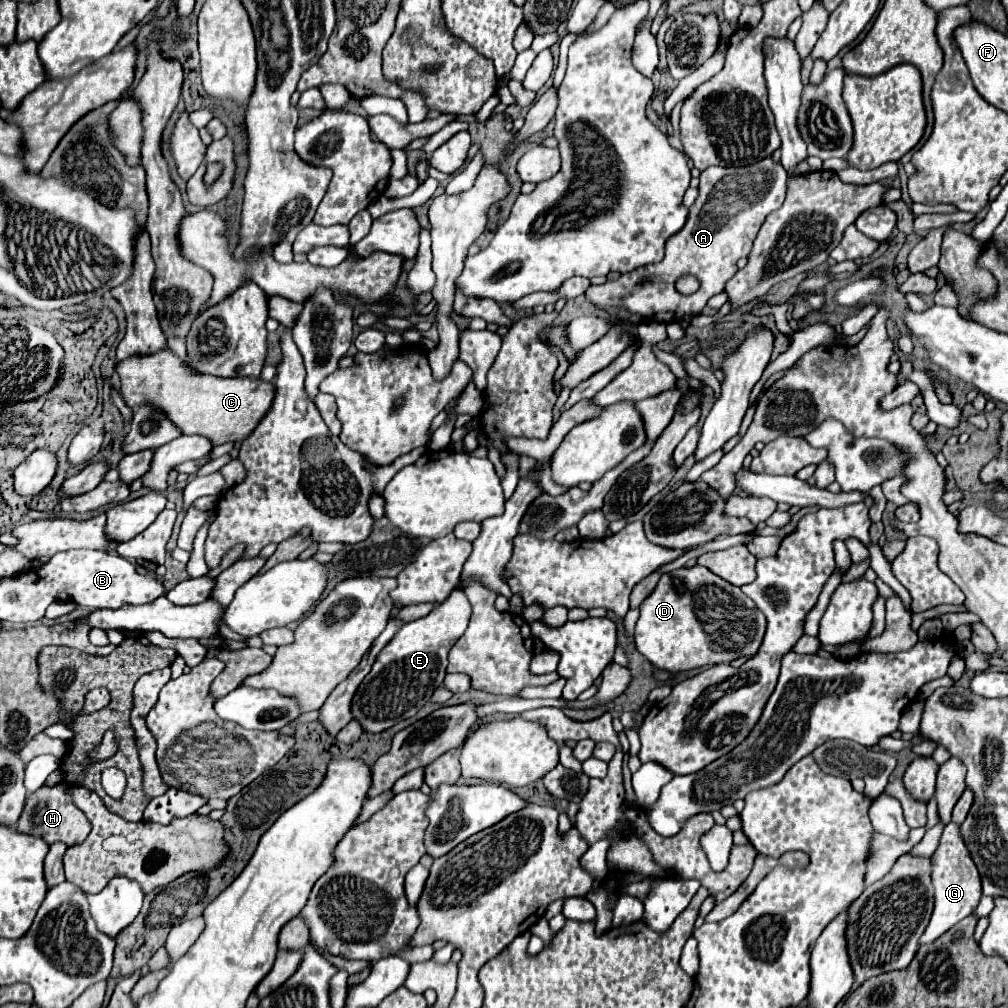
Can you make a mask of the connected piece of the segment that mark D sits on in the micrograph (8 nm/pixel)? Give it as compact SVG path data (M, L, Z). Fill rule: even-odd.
M678 568L660 576L652 594L640 604L640 618L636 622L636 648L642 656L646 656L654 666L668 672L682 672L700 666L728 664L734 658L754 654L766 632L766 616L756 608L756 604L744 596L744 592L710 572L708 568Z

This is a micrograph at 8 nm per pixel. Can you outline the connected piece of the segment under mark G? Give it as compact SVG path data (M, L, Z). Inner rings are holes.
M950 822L940 838L940 844L936 848L936 852L932 854L932 886L934 886L934 910L932 910L932 918L924 930L924 934L920 936L920 946L924 944L932 944L936 938L940 938L944 932L948 932L954 924L958 924L960 920L964 920L966 916L970 916L970 912L974 910L974 906L978 904L980 896L982 896L982 888L980 888L980 874L962 842L960 836L960 826Z

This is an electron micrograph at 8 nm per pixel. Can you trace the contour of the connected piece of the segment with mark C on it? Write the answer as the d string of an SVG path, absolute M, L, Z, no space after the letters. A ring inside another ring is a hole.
M170 348L160 350L156 354L148 356L132 356L128 360L122 360L116 366L116 374L120 378L120 394L126 406L136 408L136 406L156 406L162 410L176 428L180 428L180 434L196 434L204 436L212 442L212 446L220 446L226 442L242 442L264 418L264 414L270 410L272 400L274 400L274 384L272 382L262 382L258 378L218 378L218 376L208 376L192 370L188 364L184 364Z

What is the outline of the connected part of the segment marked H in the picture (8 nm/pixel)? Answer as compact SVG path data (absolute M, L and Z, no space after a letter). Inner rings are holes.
M62 766L62 786L42 786L40 790L28 794L26 798L26 806L22 810L22 816L16 824L16 832L24 832L30 836L40 836L46 844L54 844L54 842L64 842L66 846L76 846L82 844L88 834L90 834L90 822L86 820L86 816L72 804L72 798L68 794L68 790L76 784L78 776L82 774L80 766Z

